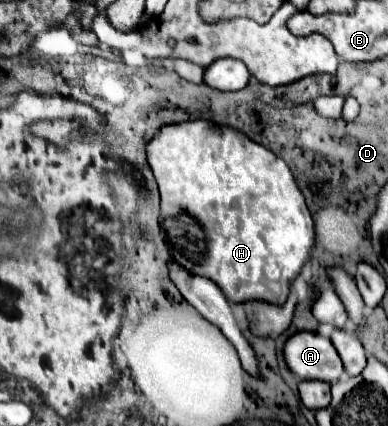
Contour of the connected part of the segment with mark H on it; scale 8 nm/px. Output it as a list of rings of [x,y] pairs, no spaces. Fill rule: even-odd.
[[[205,119],[163,125],[159,129],[159,133],[147,145],[147,159],[151,161],[151,169],[155,173],[159,193],[161,193],[161,217],[159,217],[159,223],[161,223],[161,229],[165,233],[167,245],[171,249],[171,257],[175,261],[179,261],[189,273],[211,277],[223,289],[223,293],[227,295],[227,299],[231,303],[243,303],[247,299],[263,299],[263,301],[271,301],[271,303],[283,303],[287,299],[287,295],[289,295],[289,281],[299,275],[299,271],[303,269],[305,261],[309,259],[311,247],[315,243],[311,213],[307,209],[305,197],[299,191],[299,187],[295,183],[295,177],[293,177],[291,169],[287,167],[287,163],[283,159],[279,159],[273,151],[263,147],[261,143],[249,139],[243,131],[231,129],[231,127],[219,127],[219,125],[215,125],[211,121],[205,121]]]

